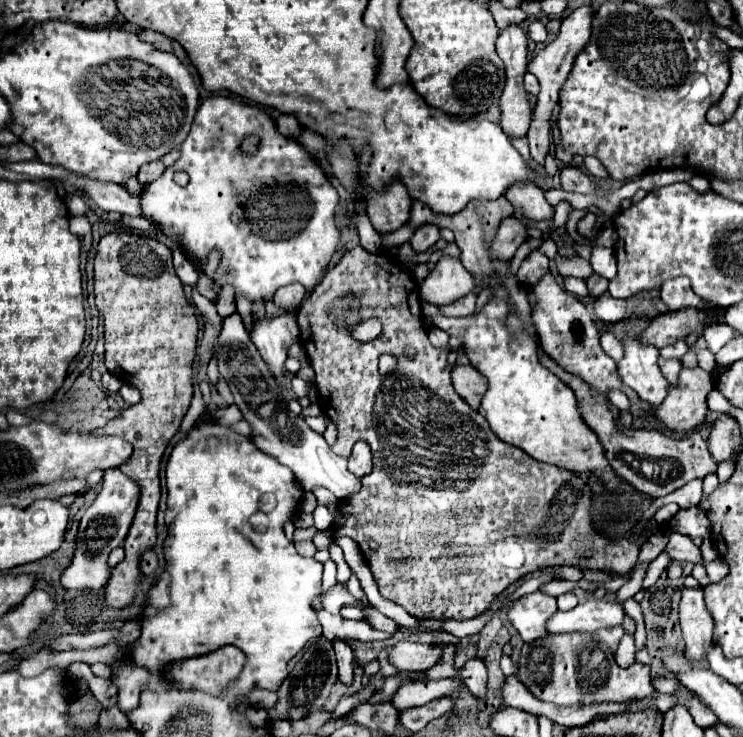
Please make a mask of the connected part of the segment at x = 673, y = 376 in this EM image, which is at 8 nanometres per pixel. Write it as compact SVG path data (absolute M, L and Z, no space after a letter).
M659 356L658 364L667 381L670 384L677 384L679 371L681 370L681 362L676 359L666 360Z

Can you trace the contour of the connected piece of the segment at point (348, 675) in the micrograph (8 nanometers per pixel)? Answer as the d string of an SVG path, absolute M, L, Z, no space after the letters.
M334 640L334 652L340 668L340 680L348 686L352 682L352 648L344 640Z

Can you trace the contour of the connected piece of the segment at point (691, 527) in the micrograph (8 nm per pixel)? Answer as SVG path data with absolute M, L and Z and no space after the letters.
M694 506L688 510L680 510L670 520L670 528L684 536L690 536L690 538L696 538L696 536L704 538L710 532L710 522L706 520L706 514L698 506Z

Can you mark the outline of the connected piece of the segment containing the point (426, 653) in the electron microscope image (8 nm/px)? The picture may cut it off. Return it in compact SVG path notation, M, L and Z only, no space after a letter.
M398 640L394 644L384 644L382 650L388 652L388 662L396 670L422 672L438 662L442 644L418 644L410 640Z

